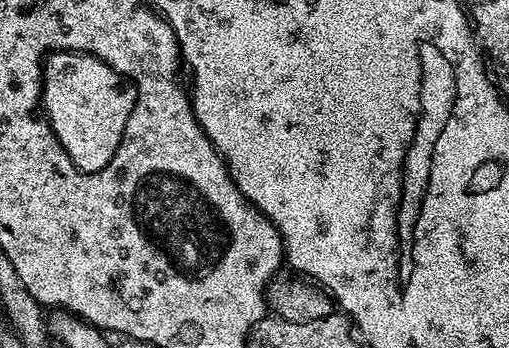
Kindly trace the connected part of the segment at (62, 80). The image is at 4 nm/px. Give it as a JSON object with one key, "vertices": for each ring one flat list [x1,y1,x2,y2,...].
{"vertices":[[51,51,41,69,41,107,44,116,51,124,56,139,70,160,80,171,93,174,108,166,117,151,118,144,125,132,130,112,137,102,137,90,128,78,114,72,112,66,98,60,92,54,77,51]]}

